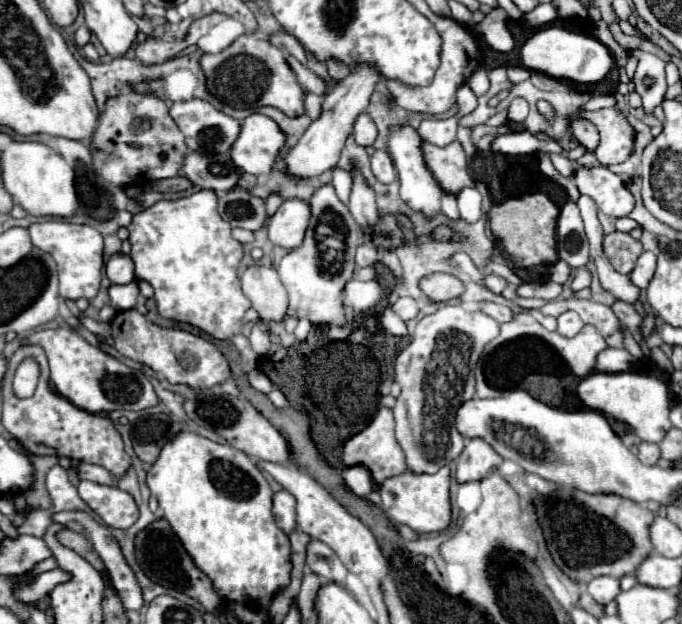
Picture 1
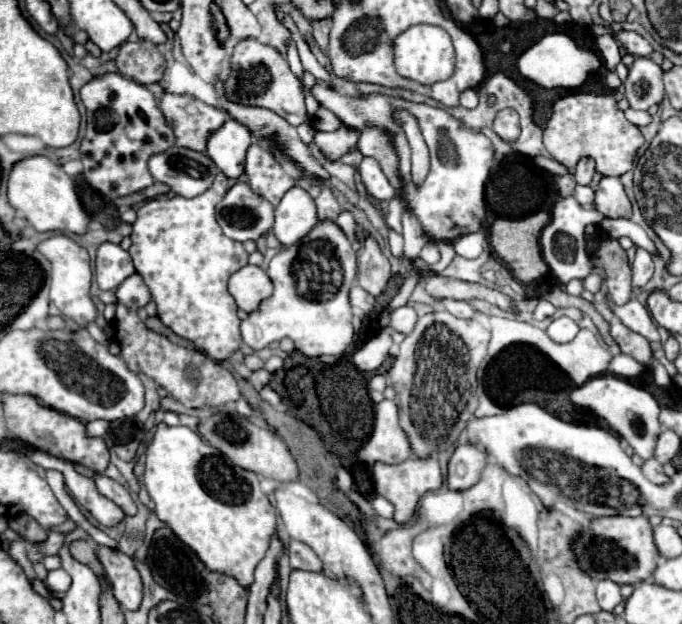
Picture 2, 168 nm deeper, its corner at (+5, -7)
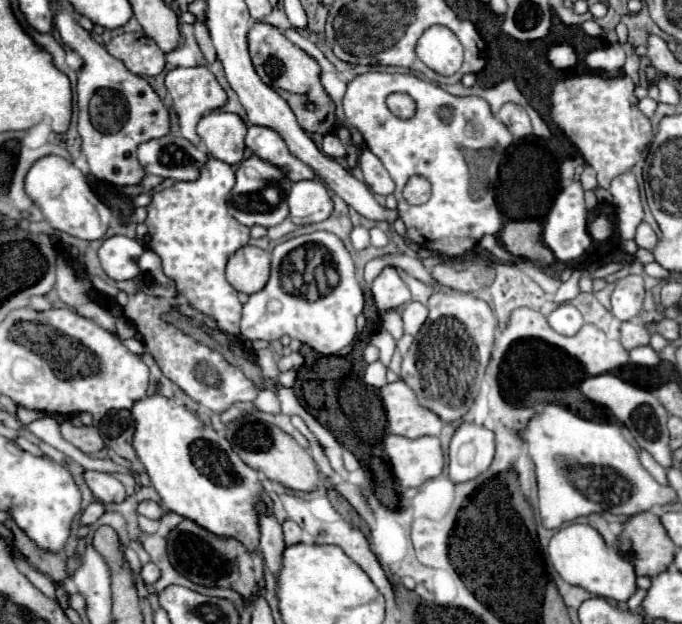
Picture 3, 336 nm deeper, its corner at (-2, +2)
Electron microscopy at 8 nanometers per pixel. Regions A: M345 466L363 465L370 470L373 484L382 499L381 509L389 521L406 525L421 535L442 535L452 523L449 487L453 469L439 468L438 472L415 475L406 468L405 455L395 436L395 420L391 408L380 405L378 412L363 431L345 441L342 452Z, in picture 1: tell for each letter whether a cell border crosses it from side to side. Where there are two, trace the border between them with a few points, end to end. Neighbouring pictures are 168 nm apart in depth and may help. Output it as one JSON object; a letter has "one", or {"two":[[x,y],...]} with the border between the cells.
{"A":{"two":[[407,470],[391,475],[376,487]]}}

